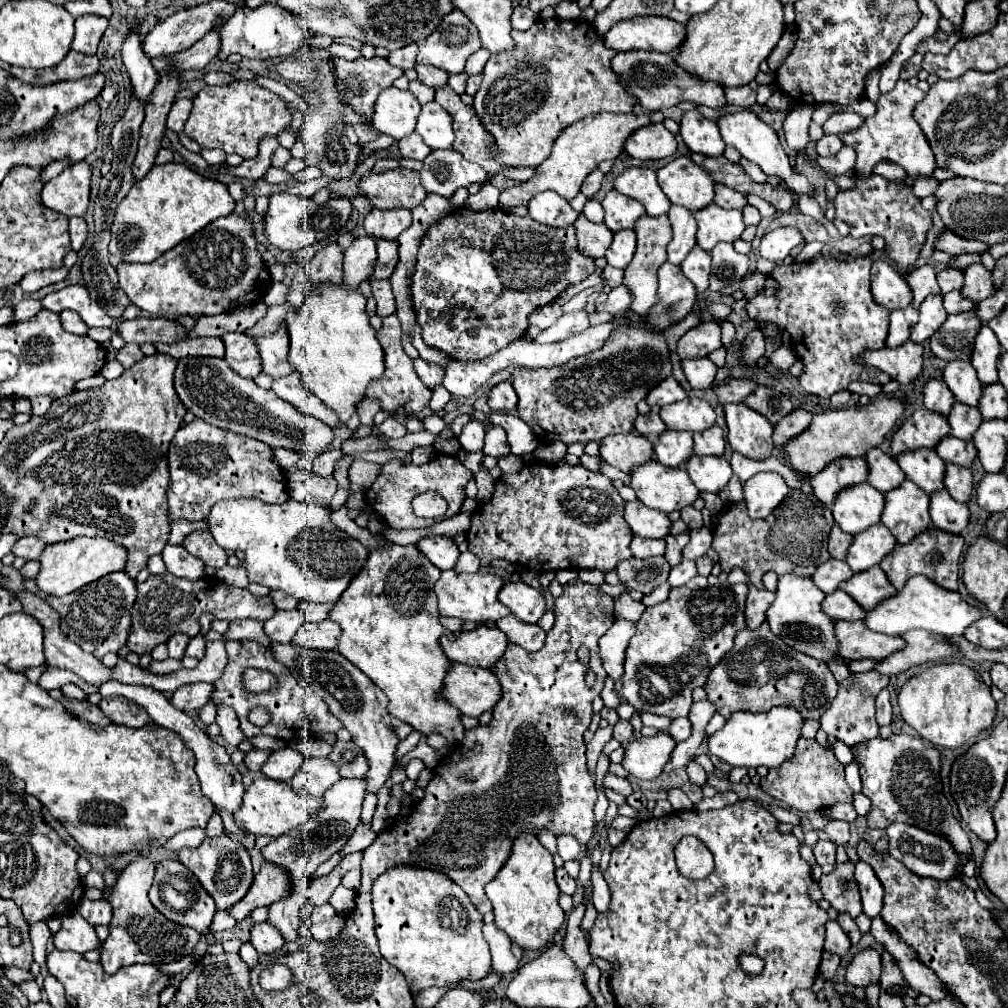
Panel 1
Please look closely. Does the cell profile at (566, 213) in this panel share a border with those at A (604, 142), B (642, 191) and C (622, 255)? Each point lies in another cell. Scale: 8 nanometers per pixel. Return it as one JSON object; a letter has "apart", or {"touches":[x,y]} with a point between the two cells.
{"A":{"touches":[549,190]},"B":"apart","C":"apart"}

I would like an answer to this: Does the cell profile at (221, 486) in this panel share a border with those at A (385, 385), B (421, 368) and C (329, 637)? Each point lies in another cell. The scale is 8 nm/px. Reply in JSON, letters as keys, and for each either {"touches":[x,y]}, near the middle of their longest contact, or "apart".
{"A":"apart","B":"apart","C":"apart"}

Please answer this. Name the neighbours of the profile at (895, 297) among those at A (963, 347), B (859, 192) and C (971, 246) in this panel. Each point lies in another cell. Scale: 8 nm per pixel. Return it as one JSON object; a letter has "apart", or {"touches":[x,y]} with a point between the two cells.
{"A":"apart","B":{"touches":[894,266]},"C":"apart"}

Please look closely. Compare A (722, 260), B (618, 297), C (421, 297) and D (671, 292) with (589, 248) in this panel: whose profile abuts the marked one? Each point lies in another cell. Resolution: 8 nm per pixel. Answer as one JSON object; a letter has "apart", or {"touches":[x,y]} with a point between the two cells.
{"A":"apart","B":"apart","C":{"touches":[577,244]},"D":"apart"}

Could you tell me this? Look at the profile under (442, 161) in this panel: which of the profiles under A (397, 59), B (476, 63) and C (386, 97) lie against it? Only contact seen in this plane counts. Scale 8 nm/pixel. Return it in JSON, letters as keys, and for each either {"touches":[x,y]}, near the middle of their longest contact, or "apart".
{"A":"apart","B":"apart","C":"apart"}

